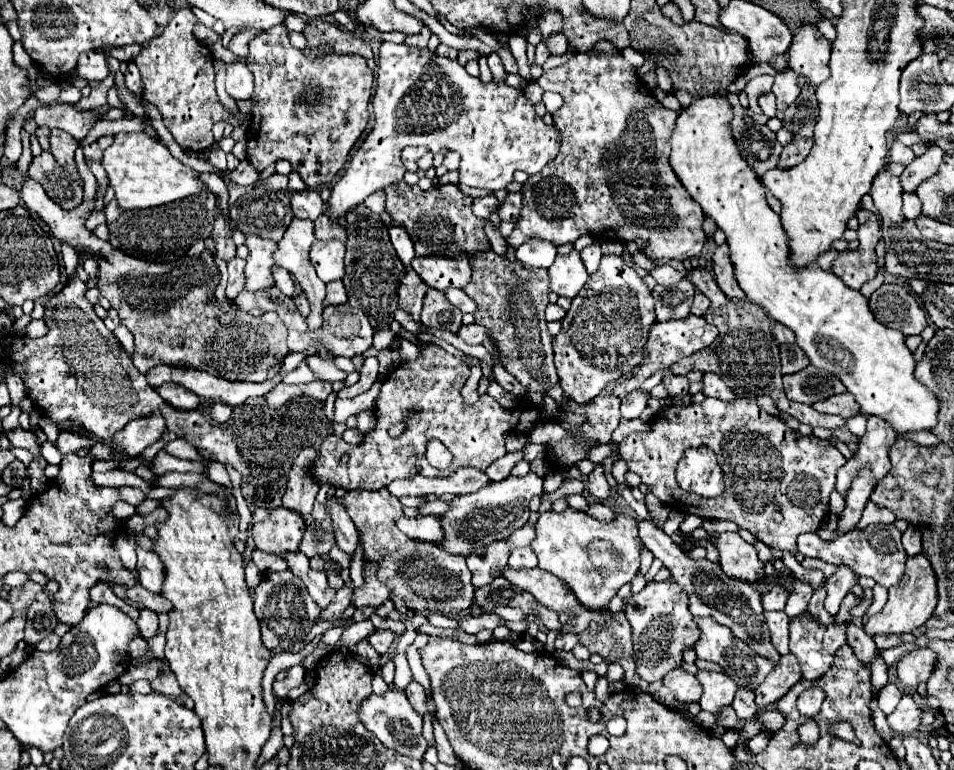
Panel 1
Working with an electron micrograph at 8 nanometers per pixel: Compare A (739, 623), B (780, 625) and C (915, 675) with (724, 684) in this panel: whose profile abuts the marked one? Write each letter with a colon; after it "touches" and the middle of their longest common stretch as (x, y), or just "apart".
A: apart
B: apart
C: apart

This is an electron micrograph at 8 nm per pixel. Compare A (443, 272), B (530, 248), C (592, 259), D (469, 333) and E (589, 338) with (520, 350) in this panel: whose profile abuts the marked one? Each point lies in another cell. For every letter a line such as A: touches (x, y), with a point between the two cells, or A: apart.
A: touches (470, 274)
B: touches (531, 265)
C: apart
D: touches (488, 331)
E: touches (553, 360)

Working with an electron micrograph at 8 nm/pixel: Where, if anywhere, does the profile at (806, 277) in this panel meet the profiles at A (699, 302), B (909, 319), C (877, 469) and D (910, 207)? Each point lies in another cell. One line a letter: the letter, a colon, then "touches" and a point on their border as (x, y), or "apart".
A: apart
B: touches (883, 323)
C: touches (885, 421)
D: apart

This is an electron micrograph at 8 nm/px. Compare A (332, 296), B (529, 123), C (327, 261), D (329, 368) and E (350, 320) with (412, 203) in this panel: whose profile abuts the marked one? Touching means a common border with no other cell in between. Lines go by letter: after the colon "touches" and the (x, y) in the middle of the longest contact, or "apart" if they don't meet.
A: apart
B: touches (392, 183)
C: apart
D: apart
E: apart

